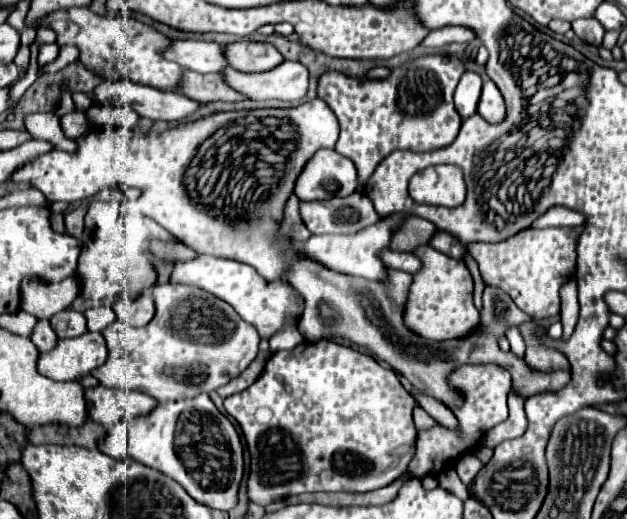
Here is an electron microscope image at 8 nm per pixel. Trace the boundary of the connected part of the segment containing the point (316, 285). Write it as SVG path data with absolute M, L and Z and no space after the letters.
M297 259L293 267L289 267L289 275L285 279L303 295L305 299L305 311L299 319L299 333L307 341L321 341L321 339L335 339L345 337L361 347L371 349L377 357L387 361L393 369L397 369L403 377L407 377L419 391L425 391L431 397L441 399L447 407L459 407L461 397L459 393L451 391L451 387L445 383L445 377L459 365L465 363L497 363L505 367L511 373L517 395L529 397L541 391L557 391L569 383L567 371L537 371L531 369L525 359L503 353L497 347L497 341L493 337L493 323L495 319L507 319L511 313L523 313L513 303L513 299L501 291L499 287L485 287L483 293L483 311L481 311L481 323L479 329L463 339L433 343L417 337L407 327L403 327L403 309L405 309L405 297L409 291L411 275L405 271L389 269L389 279L385 283L373 283L367 279L357 279L353 275L341 275L335 271L329 271L327 267L321 267L319 263L313 263L311 259Z

